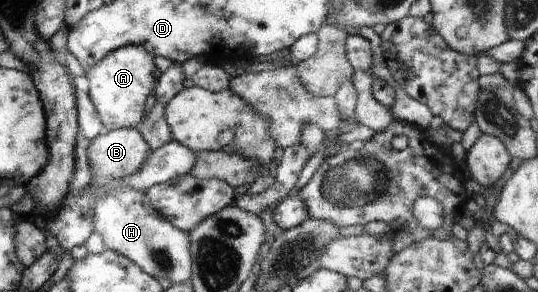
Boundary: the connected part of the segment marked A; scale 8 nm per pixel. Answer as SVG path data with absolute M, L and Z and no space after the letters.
M126 45L108 53L86 70L88 94L106 131L133 128L142 120L145 101L156 87L154 59L142 45Z

